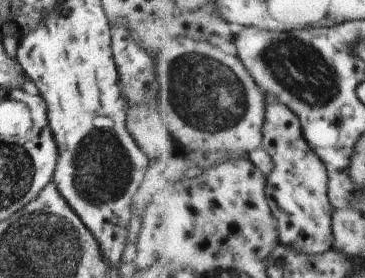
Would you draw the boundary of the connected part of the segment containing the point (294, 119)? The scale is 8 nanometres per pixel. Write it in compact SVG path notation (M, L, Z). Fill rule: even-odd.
M266 93L267 122L264 127L264 147L271 152L277 167L268 177L268 192L279 219L282 243L301 253L322 254L336 247L334 215L336 207L329 197L330 177L327 165L304 134L301 118L277 95Z

